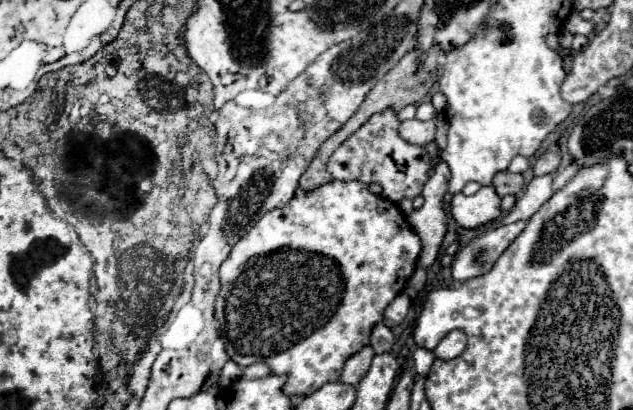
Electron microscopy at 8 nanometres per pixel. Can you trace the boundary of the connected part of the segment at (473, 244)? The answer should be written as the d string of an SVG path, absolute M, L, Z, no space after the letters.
M519 220L473 238L463 250L455 254L455 260L451 264L453 280L465 282L487 274L497 258L507 250L507 246L523 232L523 228L525 222Z

